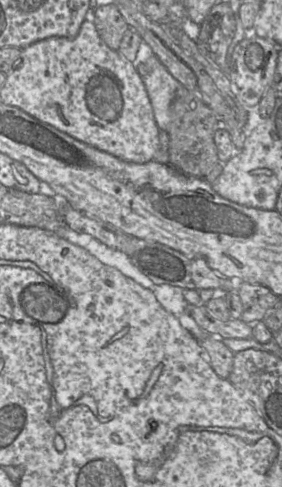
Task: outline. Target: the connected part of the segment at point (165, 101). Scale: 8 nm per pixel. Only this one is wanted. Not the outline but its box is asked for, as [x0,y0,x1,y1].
[136,40,181,132]

